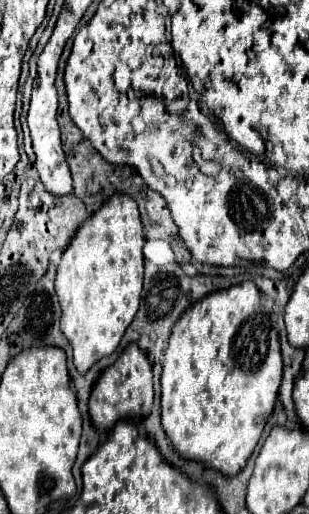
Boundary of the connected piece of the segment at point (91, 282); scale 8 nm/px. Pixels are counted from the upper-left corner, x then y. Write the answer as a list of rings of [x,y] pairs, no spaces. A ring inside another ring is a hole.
[[[114,194],[82,224],[62,254],[56,274],[56,296],[62,306],[60,328],[74,348],[74,364],[80,374],[118,348],[138,312],[144,280],[143,246],[136,202],[126,194]]]

